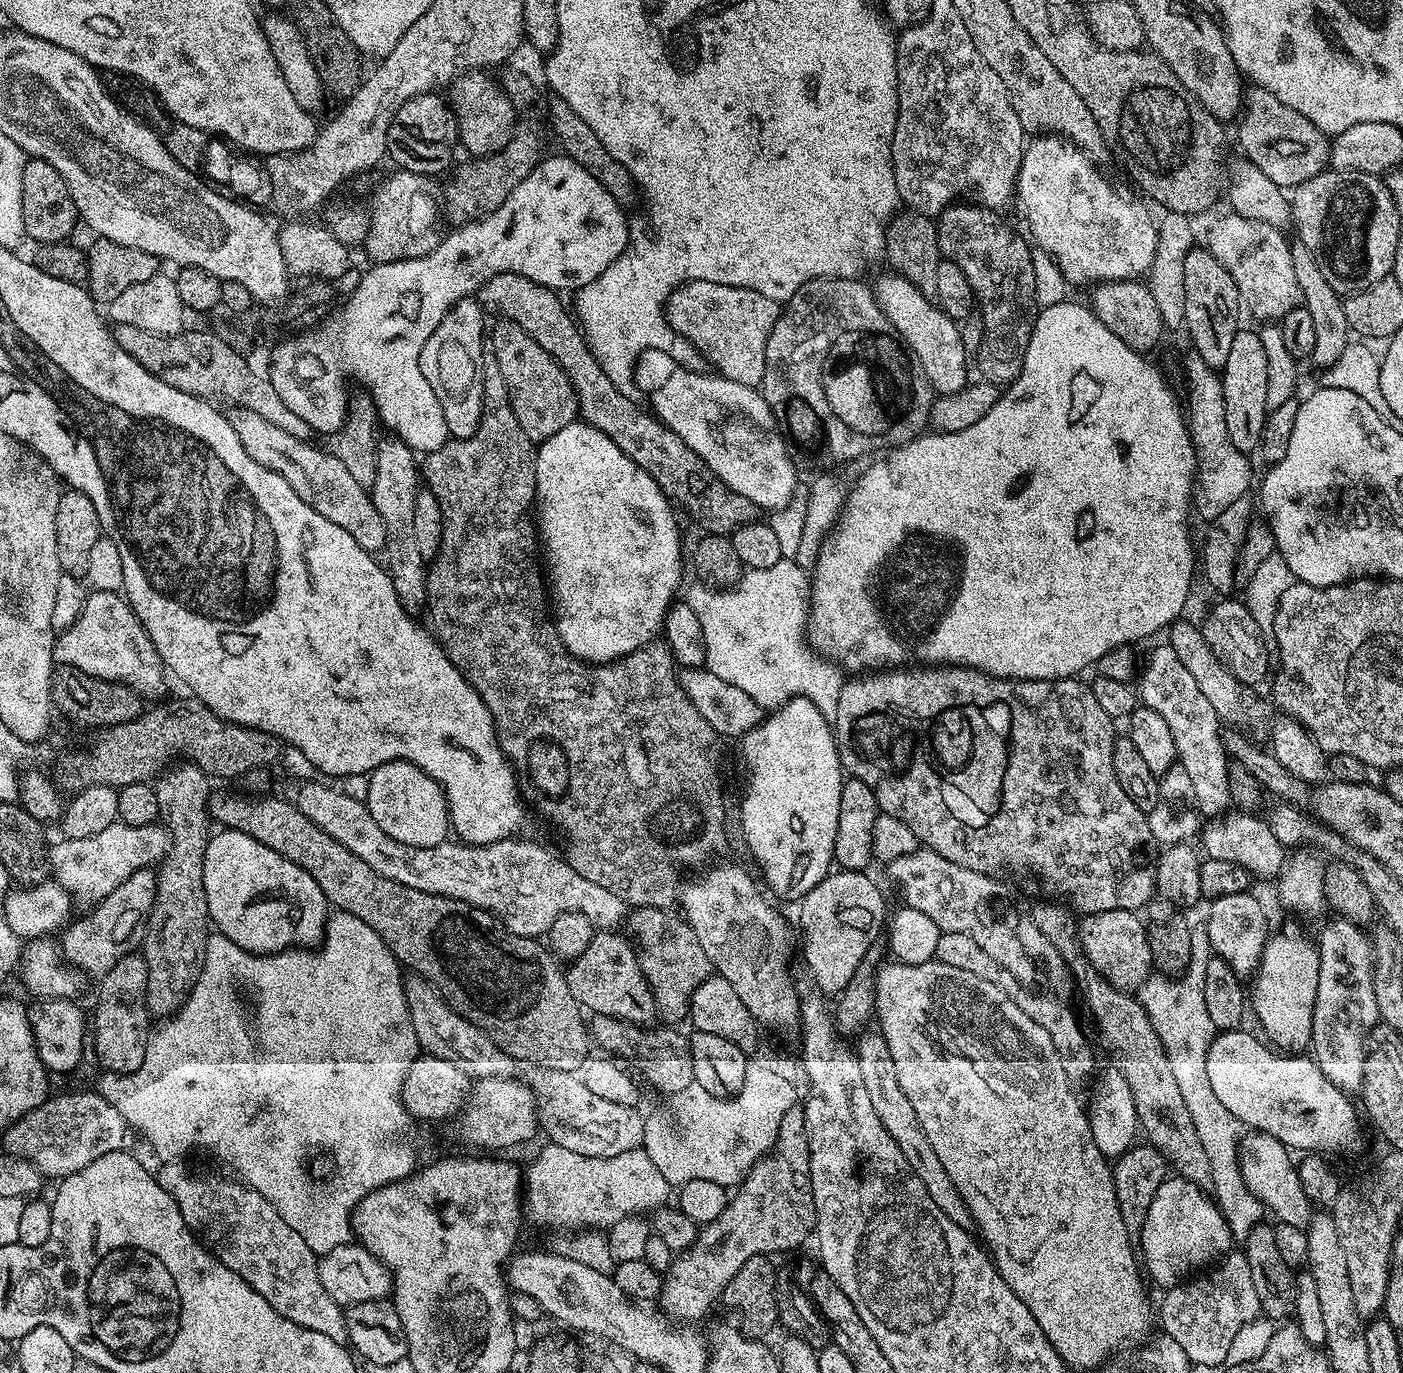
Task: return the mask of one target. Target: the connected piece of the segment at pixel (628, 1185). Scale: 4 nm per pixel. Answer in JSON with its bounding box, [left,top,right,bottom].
[524,1142,672,1229]

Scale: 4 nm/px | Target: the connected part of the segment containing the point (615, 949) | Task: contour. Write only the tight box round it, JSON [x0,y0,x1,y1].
[567,930,658,1026]

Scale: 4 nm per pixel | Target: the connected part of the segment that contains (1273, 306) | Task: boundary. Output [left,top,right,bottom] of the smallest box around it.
[1206,214,1301,322]

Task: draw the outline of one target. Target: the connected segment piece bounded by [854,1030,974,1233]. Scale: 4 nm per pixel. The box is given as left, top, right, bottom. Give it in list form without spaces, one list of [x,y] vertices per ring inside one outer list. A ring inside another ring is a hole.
[[[868,1031],[859,1033],[854,1051],[858,1060],[858,1070],[862,1070],[862,1078],[870,1094],[870,1103],[873,1104],[878,1119],[882,1121],[882,1126],[886,1126],[890,1138],[898,1142],[898,1150],[904,1155],[908,1168],[920,1179],[922,1186],[926,1186],[930,1198],[934,1198],[934,1206],[938,1206],[938,1210],[942,1210],[942,1214],[946,1214],[946,1218],[950,1218],[950,1222],[954,1222],[963,1232],[971,1233],[974,1221],[970,1210],[958,1194],[950,1174],[946,1174],[946,1166],[938,1162],[938,1154],[934,1154],[934,1146],[930,1146],[930,1138],[926,1138],[926,1130],[922,1130],[922,1122],[918,1122],[918,1113],[914,1111],[910,1098],[906,1098],[906,1093],[898,1083],[898,1070],[894,1070],[894,1058],[890,1058],[890,1050],[884,1037],[879,1031]]]

